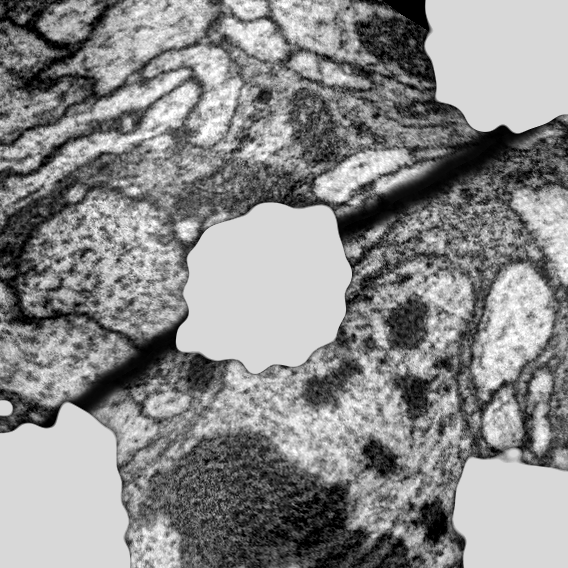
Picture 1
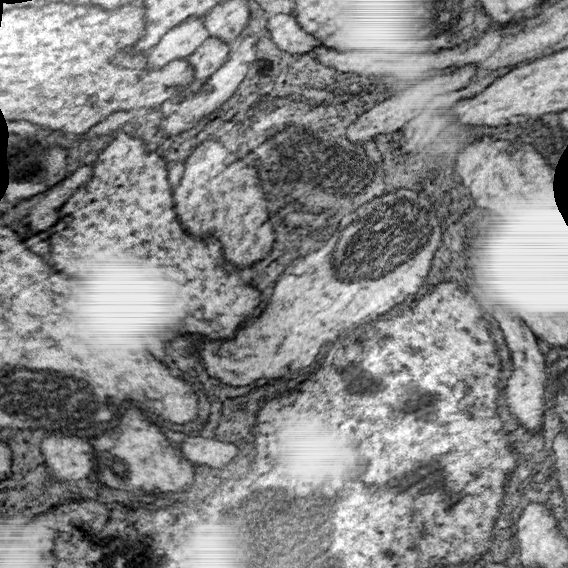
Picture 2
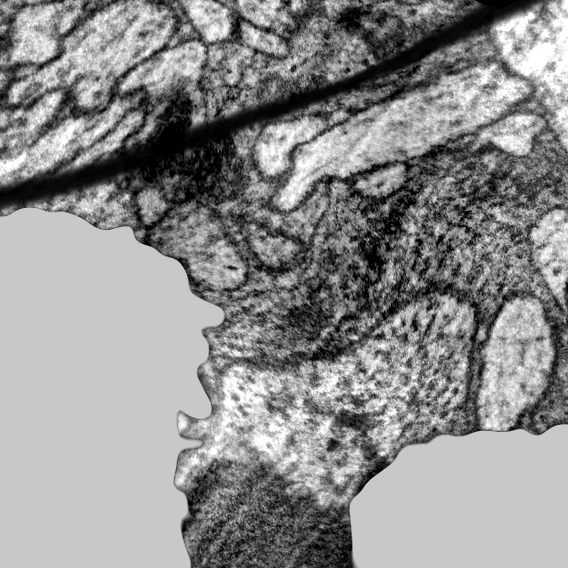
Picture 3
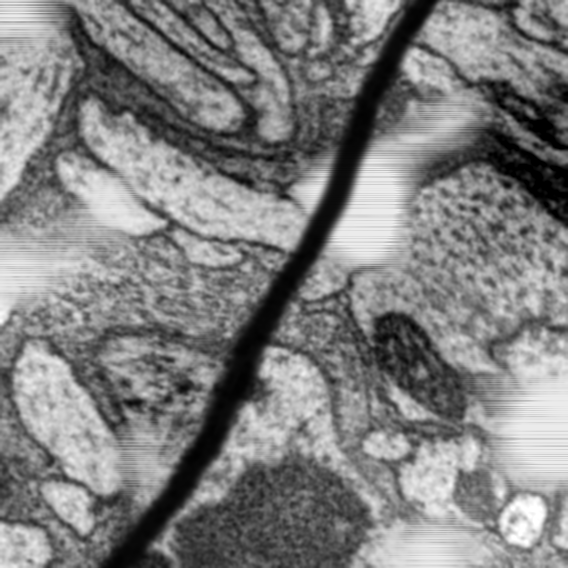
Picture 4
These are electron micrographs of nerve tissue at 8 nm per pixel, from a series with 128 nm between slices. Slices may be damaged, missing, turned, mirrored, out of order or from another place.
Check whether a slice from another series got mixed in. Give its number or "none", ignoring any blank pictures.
none

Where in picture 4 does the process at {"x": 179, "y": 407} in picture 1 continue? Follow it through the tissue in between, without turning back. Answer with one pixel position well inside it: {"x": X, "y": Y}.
{"x": 388, "y": 446}

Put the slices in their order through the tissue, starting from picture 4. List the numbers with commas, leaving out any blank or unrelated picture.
4, 3, 1, 2

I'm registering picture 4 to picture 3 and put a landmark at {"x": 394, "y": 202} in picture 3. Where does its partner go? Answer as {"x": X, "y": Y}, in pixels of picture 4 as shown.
{"x": 178, "y": 253}

